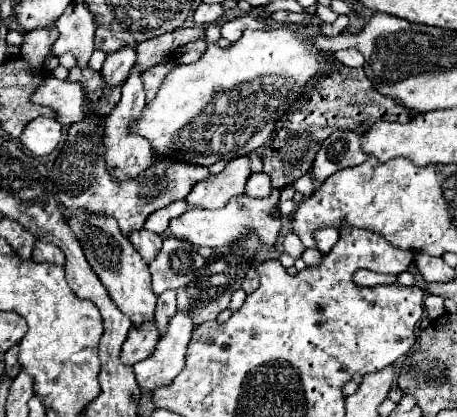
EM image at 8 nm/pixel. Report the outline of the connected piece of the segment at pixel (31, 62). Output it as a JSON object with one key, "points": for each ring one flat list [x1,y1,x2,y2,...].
{"points":[[46,27,46,29,36,29,24,35,24,43,20,47,20,57,26,61,26,69,40,69,44,59,50,53,50,47,54,45,58,37,58,31,54,27]]}

